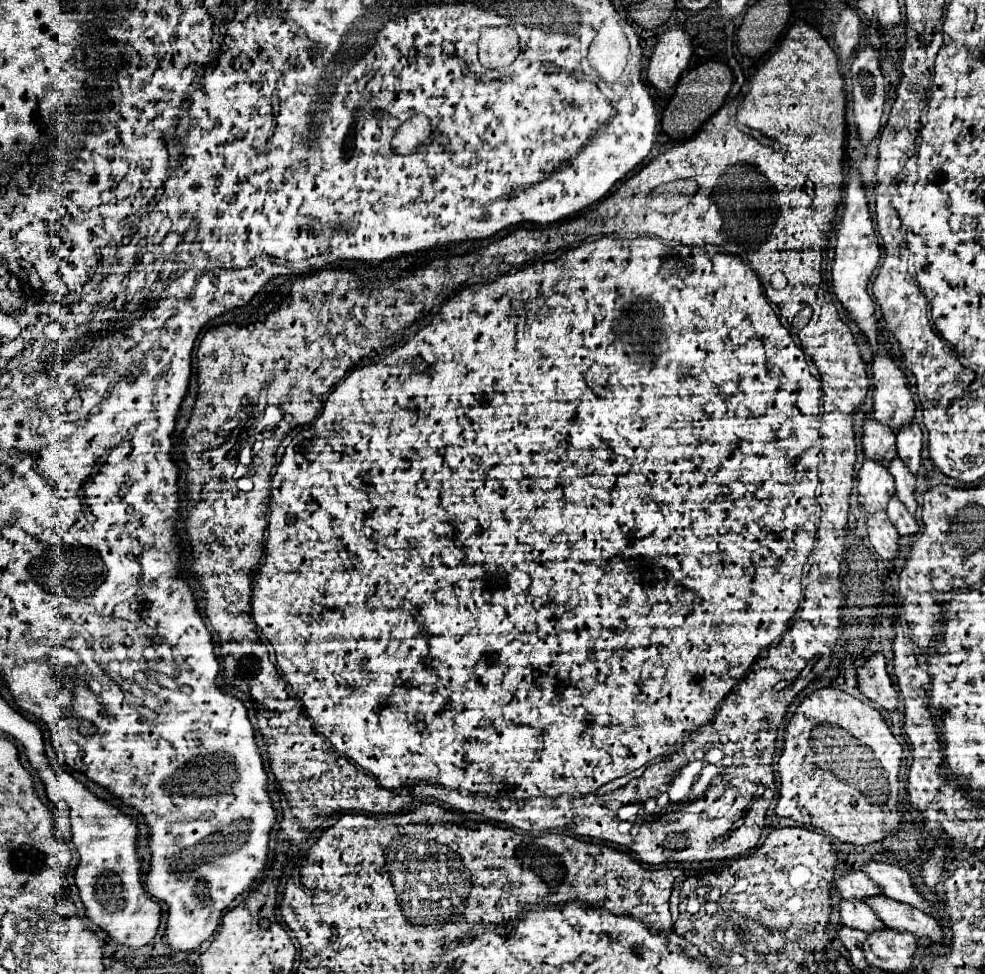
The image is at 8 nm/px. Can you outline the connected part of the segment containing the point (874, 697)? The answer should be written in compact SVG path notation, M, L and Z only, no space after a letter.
M875 651L865 655L865 665L857 669L857 685L867 699L877 703L877 707L887 711L895 711L899 707L897 691L889 679L883 653Z

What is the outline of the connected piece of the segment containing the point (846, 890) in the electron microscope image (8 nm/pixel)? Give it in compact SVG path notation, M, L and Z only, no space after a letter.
M849 869L847 873L843 873L835 881L835 887L843 899L865 899L881 893L881 889L873 881L869 881L867 875L859 869Z

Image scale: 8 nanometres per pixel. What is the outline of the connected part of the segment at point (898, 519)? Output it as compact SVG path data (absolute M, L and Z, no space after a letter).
M891 495L889 503L887 503L887 515L891 519L891 523L897 527L899 535L911 535L919 531L919 523L915 521L915 515L907 511L907 507L903 507L903 503L897 499L897 495Z

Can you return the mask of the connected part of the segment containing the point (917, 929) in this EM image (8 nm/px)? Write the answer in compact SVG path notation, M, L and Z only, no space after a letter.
M879 895L879 899L865 899L871 909L879 915L879 919L897 931L909 931L917 937L929 937L931 941L939 943L943 941L943 931L939 923L929 917L927 913L911 907L909 903L901 903L895 899L889 899L887 895Z

